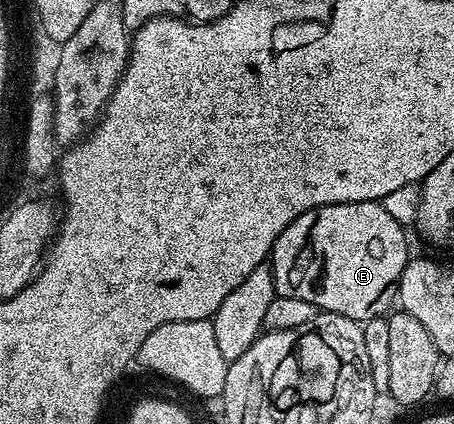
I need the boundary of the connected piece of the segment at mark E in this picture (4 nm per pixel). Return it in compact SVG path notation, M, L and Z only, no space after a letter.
M383 201L343 202L342 204L330 204L329 206L319 206L313 210L307 210L302 216L295 218L291 224L276 237L276 242L272 245L270 265L272 267L272 275L274 276L276 297L306 300L310 304L314 304L317 311L341 314L361 324L374 320L375 318L385 317L385 315L393 309L394 303L397 301L397 286L403 269L406 268L410 259L410 253L408 253L408 238L404 234L407 234L405 227L400 226L398 220L394 220L394 216L390 216L390 212L386 212Z

